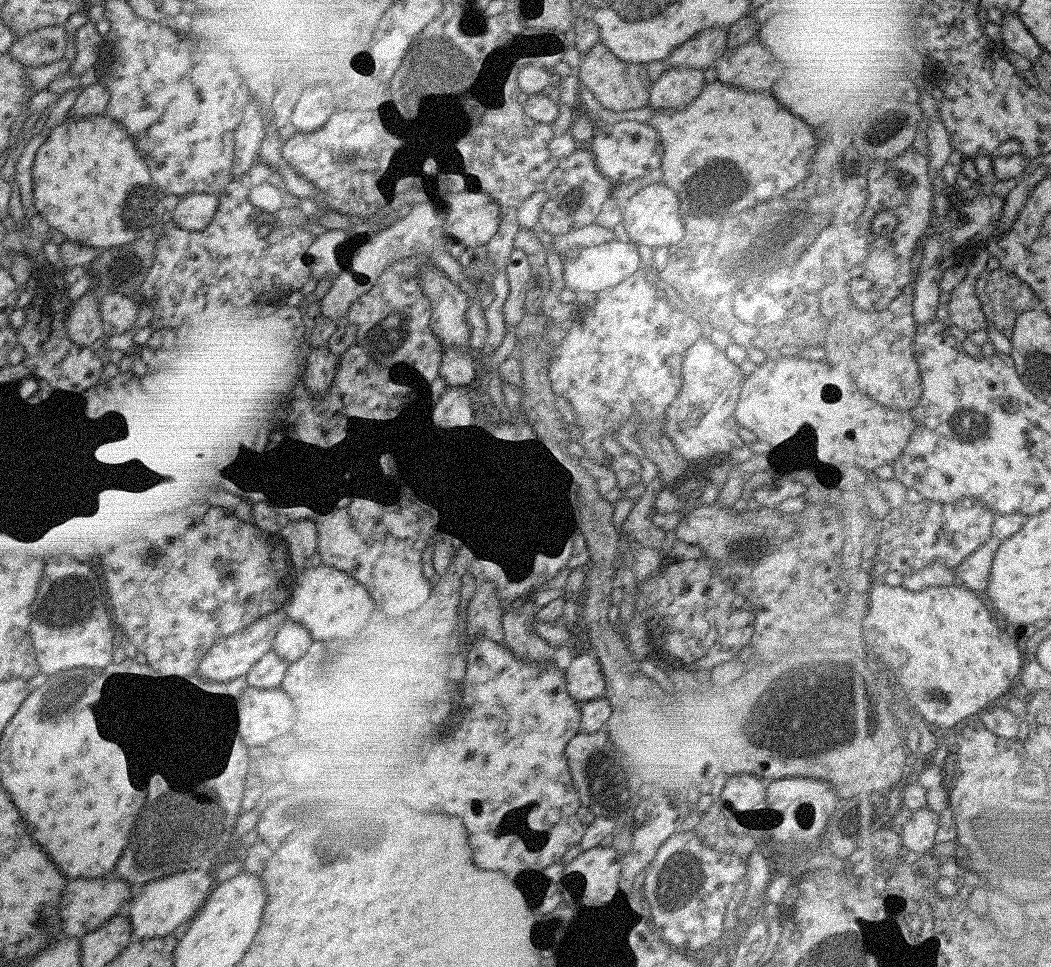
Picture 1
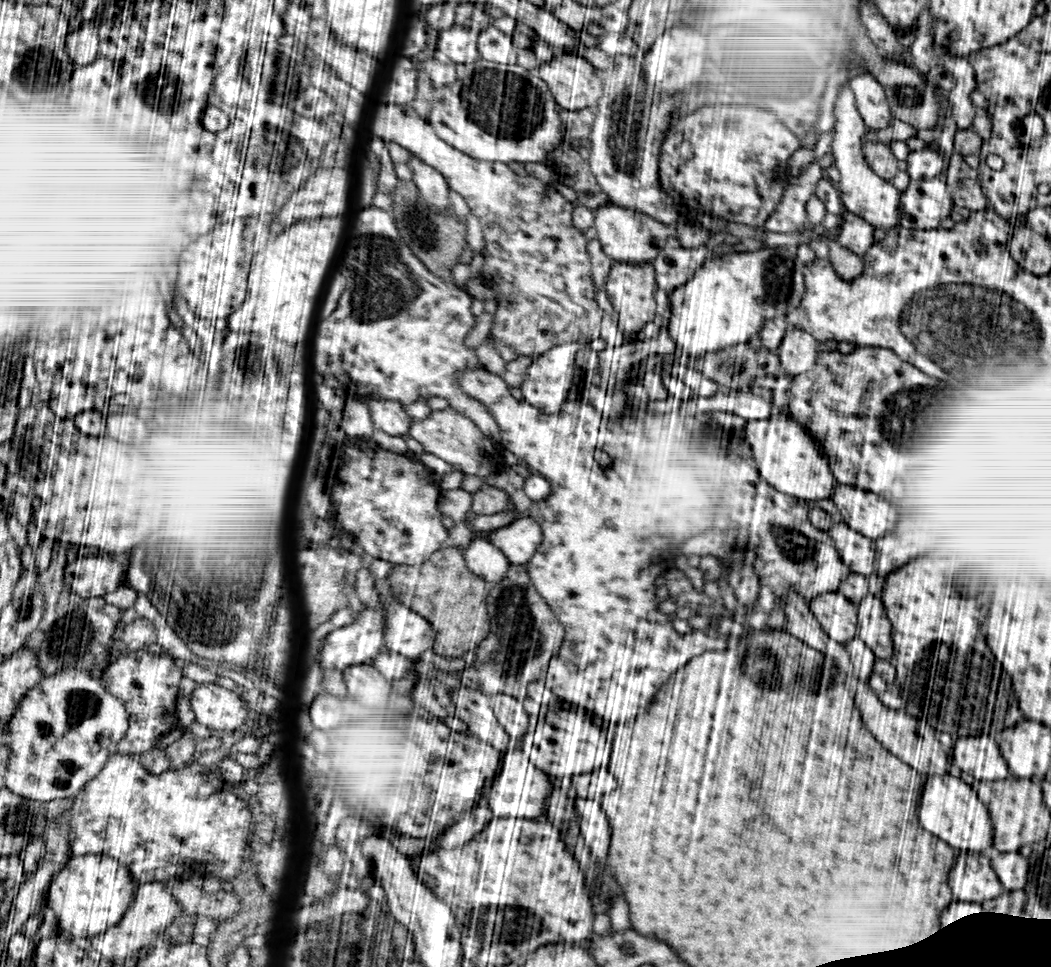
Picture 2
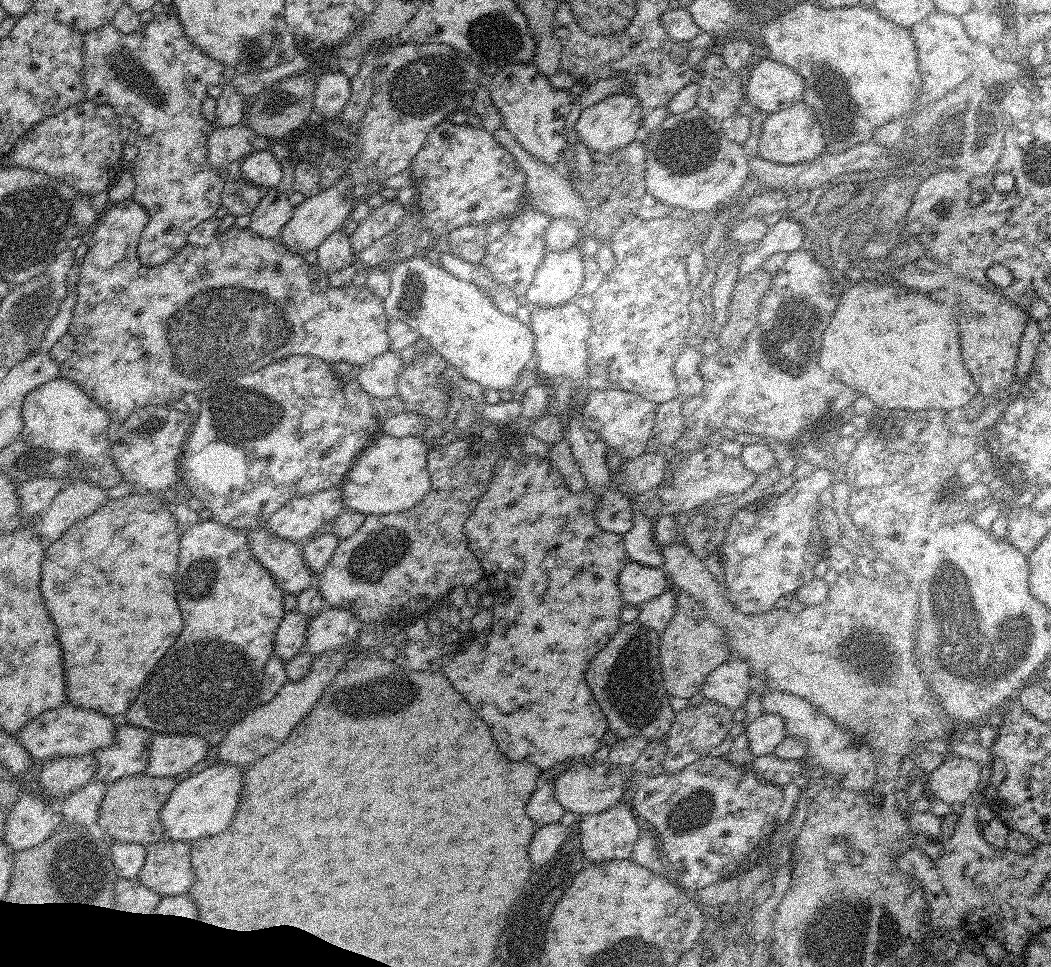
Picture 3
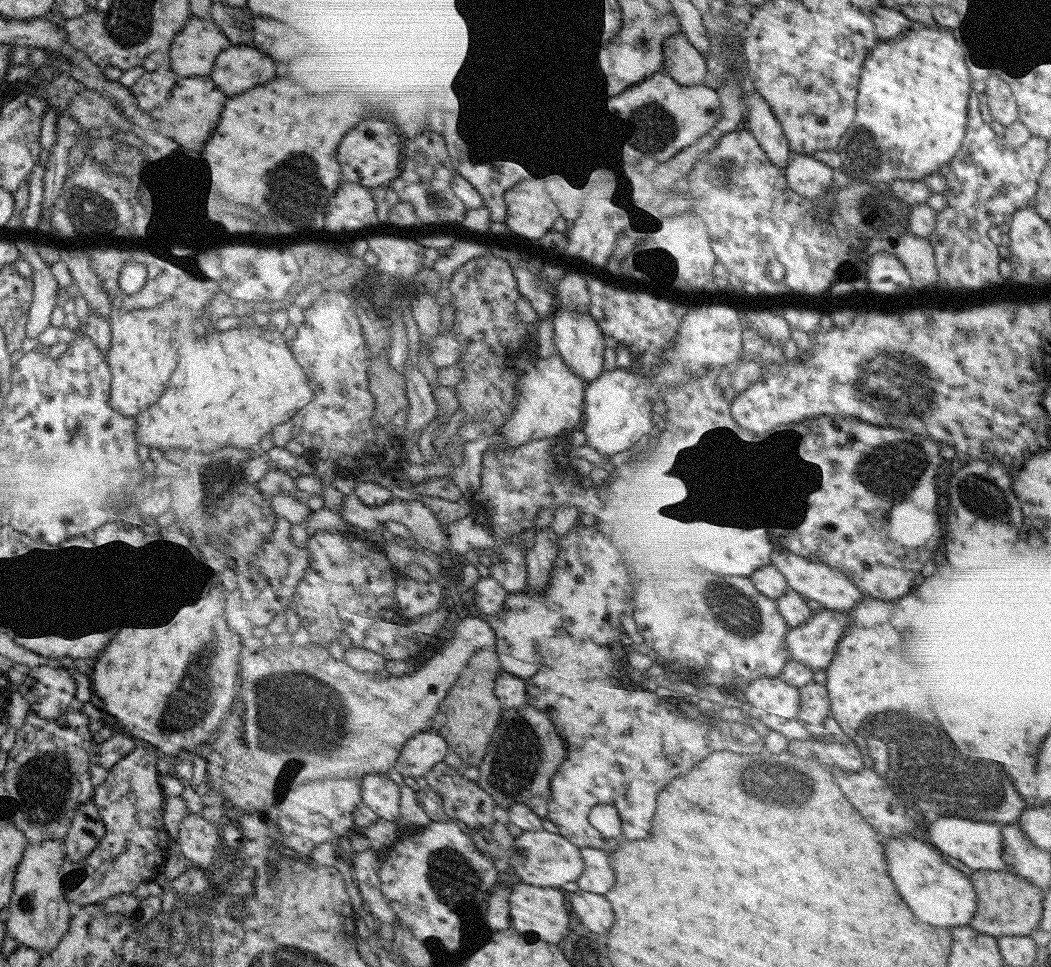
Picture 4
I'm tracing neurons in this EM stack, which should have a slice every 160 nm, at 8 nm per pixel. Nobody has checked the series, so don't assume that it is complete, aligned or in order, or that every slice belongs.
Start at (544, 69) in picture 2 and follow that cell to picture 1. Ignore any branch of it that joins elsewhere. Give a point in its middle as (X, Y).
(471, 218)

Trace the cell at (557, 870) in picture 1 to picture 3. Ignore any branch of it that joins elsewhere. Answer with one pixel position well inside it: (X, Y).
(540, 809)

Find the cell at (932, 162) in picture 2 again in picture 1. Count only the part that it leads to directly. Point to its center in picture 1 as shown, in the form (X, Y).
(118, 314)

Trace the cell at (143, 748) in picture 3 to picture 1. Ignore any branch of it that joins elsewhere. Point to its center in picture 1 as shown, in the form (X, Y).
(98, 947)

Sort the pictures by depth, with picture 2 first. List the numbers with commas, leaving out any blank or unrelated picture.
2, 3, 4, 1

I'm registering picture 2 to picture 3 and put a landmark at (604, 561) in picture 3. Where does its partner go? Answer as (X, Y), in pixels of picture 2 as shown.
(555, 525)

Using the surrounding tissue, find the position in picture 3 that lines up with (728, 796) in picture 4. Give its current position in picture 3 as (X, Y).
(425, 720)

